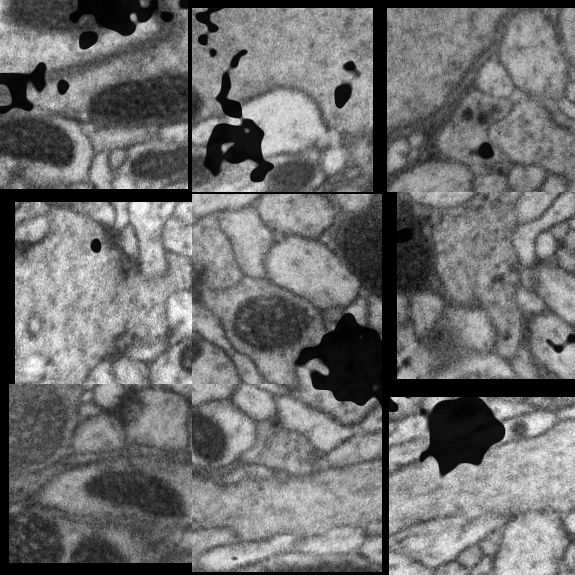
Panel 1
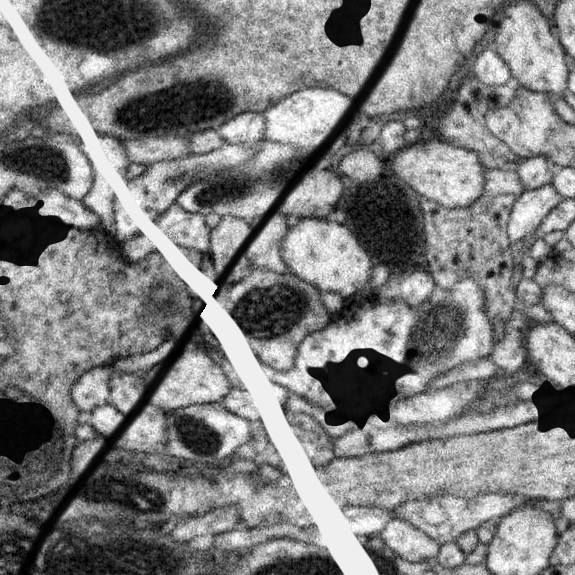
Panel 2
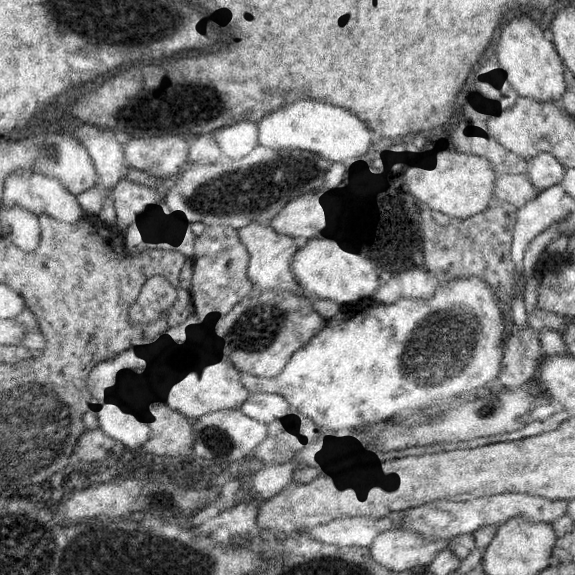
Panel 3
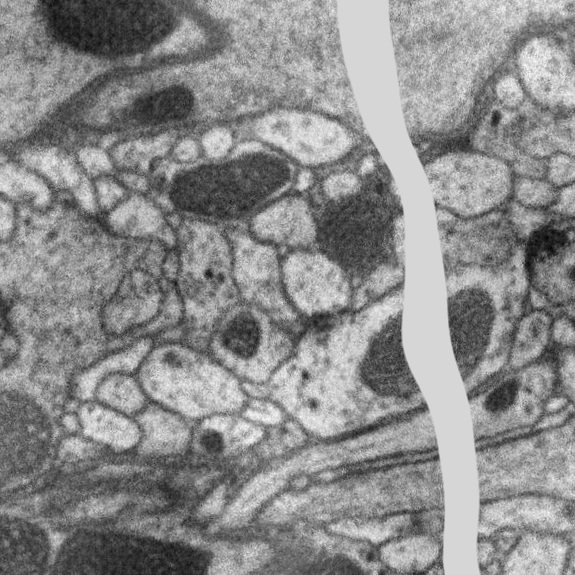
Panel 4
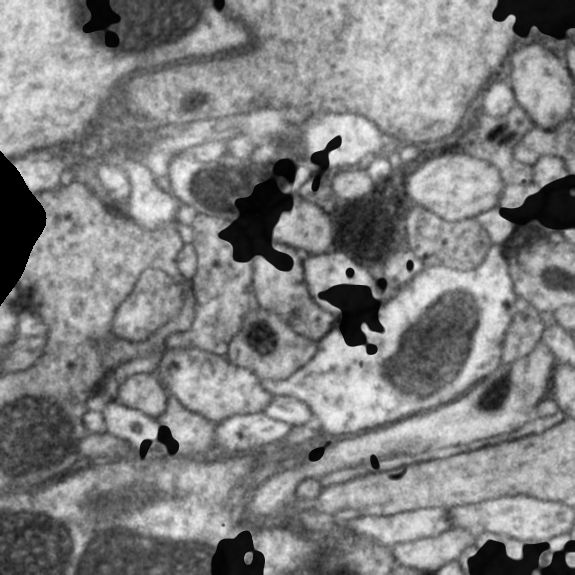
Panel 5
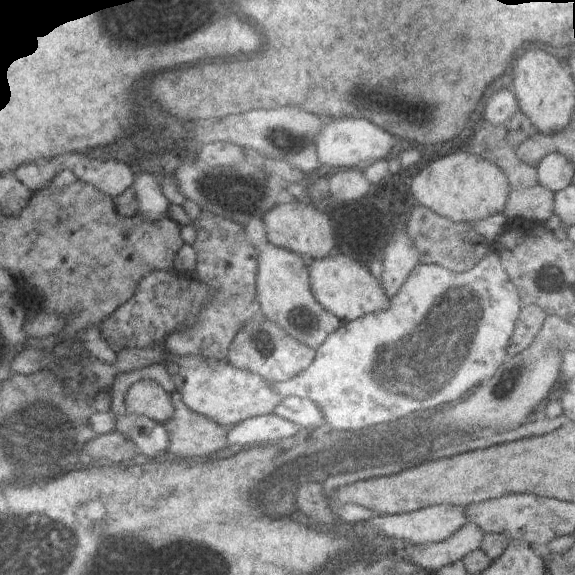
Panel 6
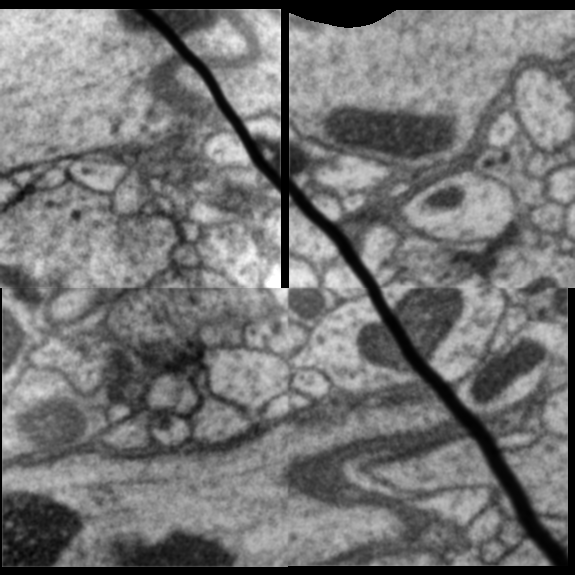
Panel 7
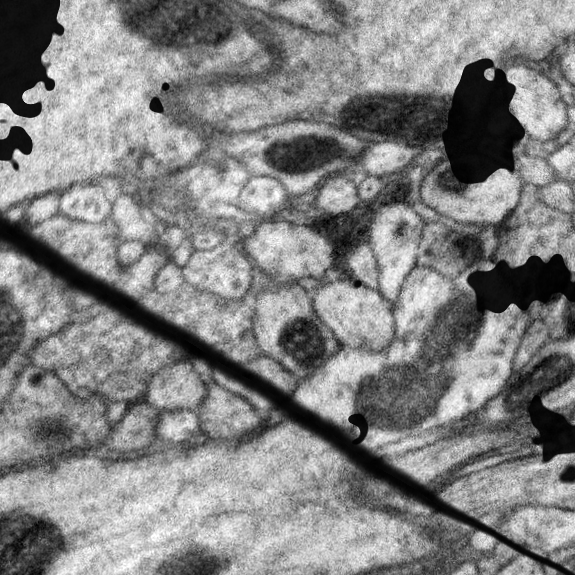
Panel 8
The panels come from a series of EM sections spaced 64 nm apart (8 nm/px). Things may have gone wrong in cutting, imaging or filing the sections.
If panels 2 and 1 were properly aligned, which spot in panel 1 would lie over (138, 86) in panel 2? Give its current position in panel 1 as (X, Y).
(125, 74)

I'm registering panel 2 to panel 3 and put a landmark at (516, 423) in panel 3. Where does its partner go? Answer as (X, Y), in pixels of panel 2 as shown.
(513, 409)

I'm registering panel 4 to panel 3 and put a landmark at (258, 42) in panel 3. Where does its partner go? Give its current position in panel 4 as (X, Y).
(229, 42)

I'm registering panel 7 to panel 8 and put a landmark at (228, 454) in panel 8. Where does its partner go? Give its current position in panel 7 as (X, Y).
(225, 461)

